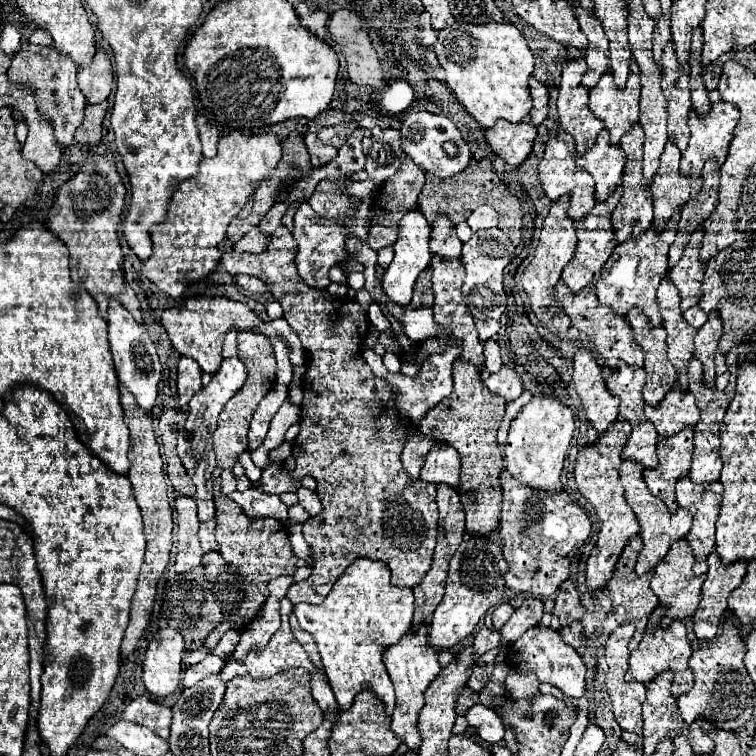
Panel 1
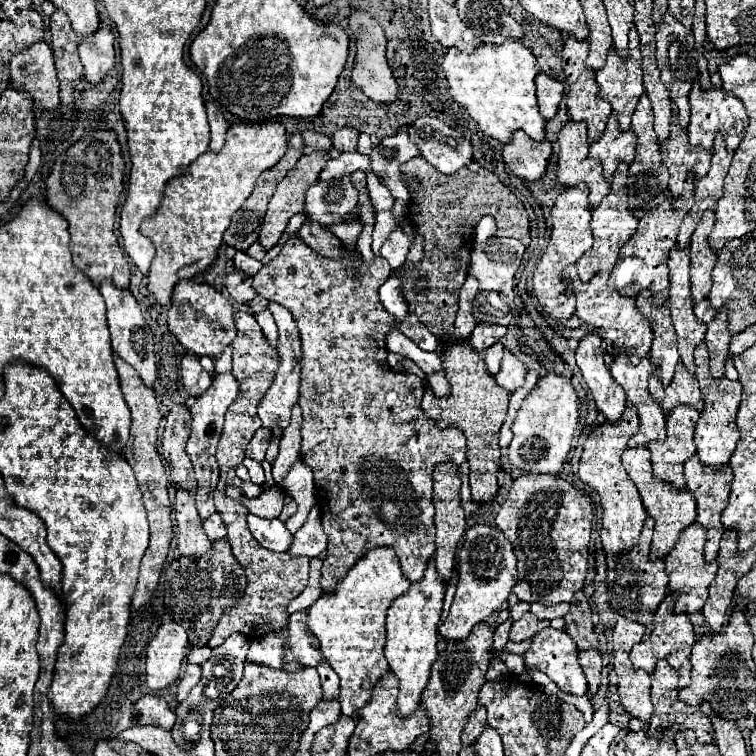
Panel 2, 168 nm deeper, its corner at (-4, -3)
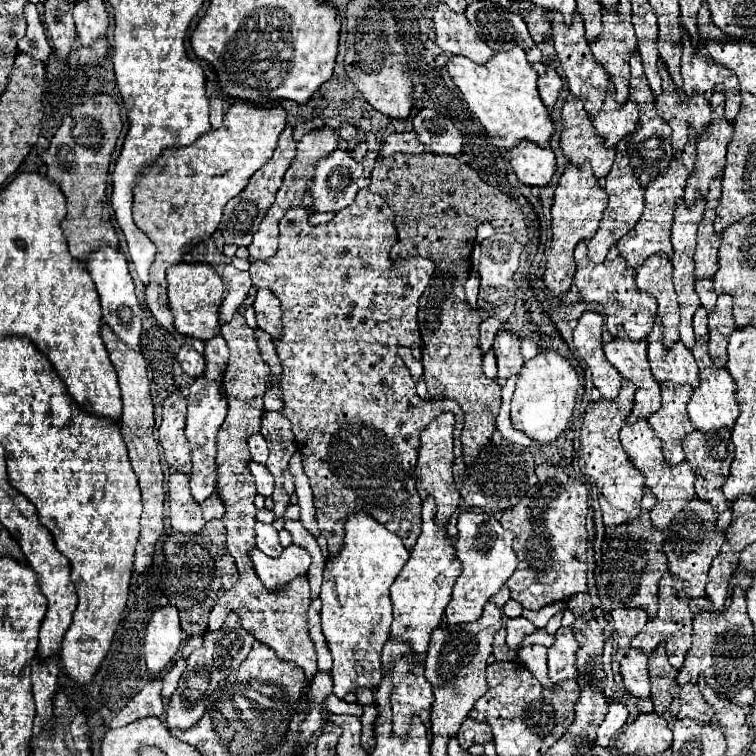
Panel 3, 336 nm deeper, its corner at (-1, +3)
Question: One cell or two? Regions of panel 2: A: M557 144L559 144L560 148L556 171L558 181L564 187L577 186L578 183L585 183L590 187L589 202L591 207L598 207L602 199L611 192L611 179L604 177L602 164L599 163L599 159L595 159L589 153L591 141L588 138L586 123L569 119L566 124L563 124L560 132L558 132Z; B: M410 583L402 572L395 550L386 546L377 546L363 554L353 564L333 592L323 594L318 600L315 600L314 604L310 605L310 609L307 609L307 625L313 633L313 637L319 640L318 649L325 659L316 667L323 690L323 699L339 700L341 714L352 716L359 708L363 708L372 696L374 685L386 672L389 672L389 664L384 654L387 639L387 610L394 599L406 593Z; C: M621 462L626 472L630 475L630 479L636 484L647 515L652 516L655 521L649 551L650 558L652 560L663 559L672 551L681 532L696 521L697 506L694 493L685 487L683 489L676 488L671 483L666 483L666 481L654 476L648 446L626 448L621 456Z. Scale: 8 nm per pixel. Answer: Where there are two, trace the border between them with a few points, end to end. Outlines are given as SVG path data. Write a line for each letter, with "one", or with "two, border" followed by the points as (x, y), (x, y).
A: one
B: two, border (325, 661), (338, 678), (337, 699)
C: one

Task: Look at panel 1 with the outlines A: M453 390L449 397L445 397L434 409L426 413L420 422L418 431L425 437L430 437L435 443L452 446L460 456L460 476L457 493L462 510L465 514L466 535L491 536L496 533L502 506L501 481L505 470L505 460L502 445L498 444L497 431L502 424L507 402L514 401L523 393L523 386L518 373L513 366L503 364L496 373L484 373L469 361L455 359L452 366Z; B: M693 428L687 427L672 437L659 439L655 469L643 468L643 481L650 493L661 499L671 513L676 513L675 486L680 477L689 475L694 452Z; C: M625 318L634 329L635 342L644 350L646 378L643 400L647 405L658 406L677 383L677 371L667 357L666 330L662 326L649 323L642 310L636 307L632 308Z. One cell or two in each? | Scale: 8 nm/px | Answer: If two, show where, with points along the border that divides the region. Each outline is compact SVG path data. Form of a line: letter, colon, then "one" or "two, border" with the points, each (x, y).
A: two, border (482, 374), (482, 383), (506, 402)
B: one
C: one

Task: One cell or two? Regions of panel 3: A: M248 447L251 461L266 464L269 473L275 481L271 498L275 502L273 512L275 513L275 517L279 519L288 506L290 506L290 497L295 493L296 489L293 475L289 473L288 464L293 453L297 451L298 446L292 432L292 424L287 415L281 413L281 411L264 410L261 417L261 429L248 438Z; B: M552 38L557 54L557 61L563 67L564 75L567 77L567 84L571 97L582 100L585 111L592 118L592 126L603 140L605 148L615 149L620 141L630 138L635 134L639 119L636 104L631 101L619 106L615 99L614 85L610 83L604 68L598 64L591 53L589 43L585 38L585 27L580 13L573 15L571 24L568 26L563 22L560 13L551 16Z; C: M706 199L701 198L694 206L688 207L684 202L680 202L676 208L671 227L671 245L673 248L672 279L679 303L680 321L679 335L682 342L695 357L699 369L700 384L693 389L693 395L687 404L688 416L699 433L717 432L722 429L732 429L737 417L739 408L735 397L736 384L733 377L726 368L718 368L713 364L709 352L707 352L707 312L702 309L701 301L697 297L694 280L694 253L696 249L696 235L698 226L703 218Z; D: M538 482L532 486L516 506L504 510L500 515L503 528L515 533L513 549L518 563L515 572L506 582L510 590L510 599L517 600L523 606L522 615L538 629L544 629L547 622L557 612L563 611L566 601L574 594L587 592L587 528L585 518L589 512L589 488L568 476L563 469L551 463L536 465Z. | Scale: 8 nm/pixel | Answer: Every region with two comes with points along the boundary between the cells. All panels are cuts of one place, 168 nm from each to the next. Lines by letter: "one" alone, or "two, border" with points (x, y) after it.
A: two, border (260, 431), (268, 449), (266, 463)
B: two, border (610, 83), (607, 86), (604, 101), (592, 119)
C: two, border (701, 308), (692, 318), (691, 324), (695, 341), (691, 350)
D: two, border (565, 601), (552, 601), (539, 609), (524, 609)

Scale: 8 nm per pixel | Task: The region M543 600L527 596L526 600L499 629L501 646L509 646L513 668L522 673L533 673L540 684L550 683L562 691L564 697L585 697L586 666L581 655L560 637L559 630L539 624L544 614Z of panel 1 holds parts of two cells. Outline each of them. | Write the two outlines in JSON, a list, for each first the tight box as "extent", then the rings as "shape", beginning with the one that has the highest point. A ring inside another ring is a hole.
[{"extent":[499,595,544,646],"shape":[[[528,595],[524,603],[514,610],[502,629],[499,629],[501,646],[514,644],[528,629],[540,623],[544,613],[543,600]]]},{"extent":[509,624,586,697],"shape":[[[538,624],[528,629],[520,639],[509,646],[509,659],[513,668],[522,673],[533,673],[540,684],[550,683],[562,691],[564,697],[585,697],[586,666],[581,655],[560,637],[559,630]]]}]

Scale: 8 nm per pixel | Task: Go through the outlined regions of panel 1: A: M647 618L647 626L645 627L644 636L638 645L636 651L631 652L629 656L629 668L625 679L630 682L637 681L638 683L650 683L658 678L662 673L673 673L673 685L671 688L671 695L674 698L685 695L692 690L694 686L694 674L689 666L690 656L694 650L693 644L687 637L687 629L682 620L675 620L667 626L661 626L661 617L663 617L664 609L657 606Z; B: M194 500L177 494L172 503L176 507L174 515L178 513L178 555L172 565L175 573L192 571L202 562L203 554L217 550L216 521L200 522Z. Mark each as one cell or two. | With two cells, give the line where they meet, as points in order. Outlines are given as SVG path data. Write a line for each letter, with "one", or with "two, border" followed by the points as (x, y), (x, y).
A: one
B: two, border (201, 522), (196, 534), (203, 553)

